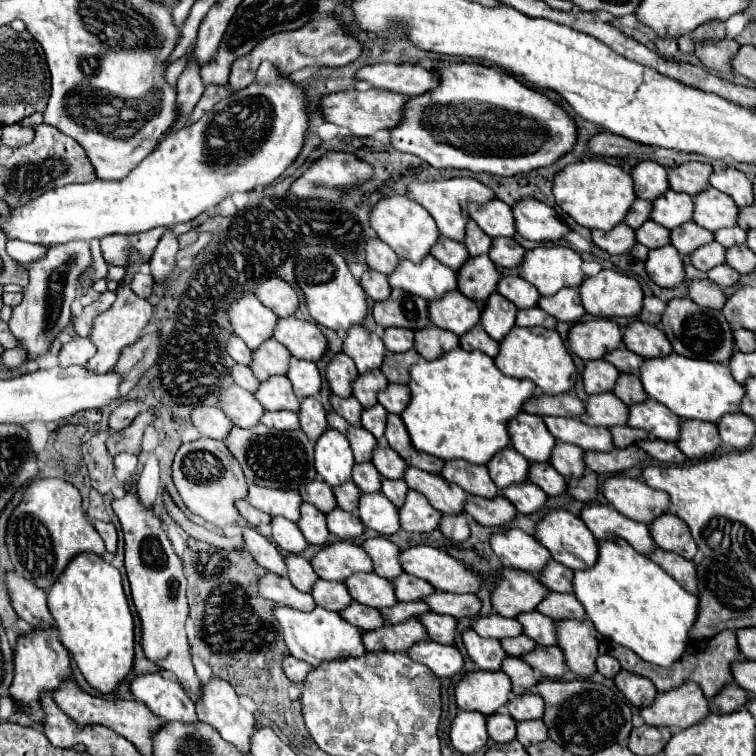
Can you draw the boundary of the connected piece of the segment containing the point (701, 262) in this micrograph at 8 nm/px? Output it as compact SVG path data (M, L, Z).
M712 242L712 244L706 244L706 246L698 248L698 250L690 256L690 260L692 260L692 264L694 264L698 270L708 272L708 270L712 270L714 266L724 264L724 250L726 250L726 248L724 248L722 244Z

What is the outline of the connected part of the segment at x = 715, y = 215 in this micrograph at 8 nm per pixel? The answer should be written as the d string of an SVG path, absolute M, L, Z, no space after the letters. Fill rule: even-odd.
M708 188L694 196L696 210L694 210L694 222L710 232L716 232L720 228L732 228L738 220L738 206L728 194Z

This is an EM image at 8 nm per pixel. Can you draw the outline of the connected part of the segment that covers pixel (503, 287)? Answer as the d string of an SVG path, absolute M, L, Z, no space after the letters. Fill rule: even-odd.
M504 276L504 280L500 280L498 292L510 302L514 302L520 310L532 308L532 306L536 308L540 300L540 292L536 292L536 288L520 276Z

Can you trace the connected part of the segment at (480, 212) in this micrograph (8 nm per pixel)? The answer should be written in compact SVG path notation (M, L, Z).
M492 200L488 204L470 204L468 210L472 220L478 222L478 226L484 228L484 232L492 238L512 238L516 234L512 208L502 200Z

